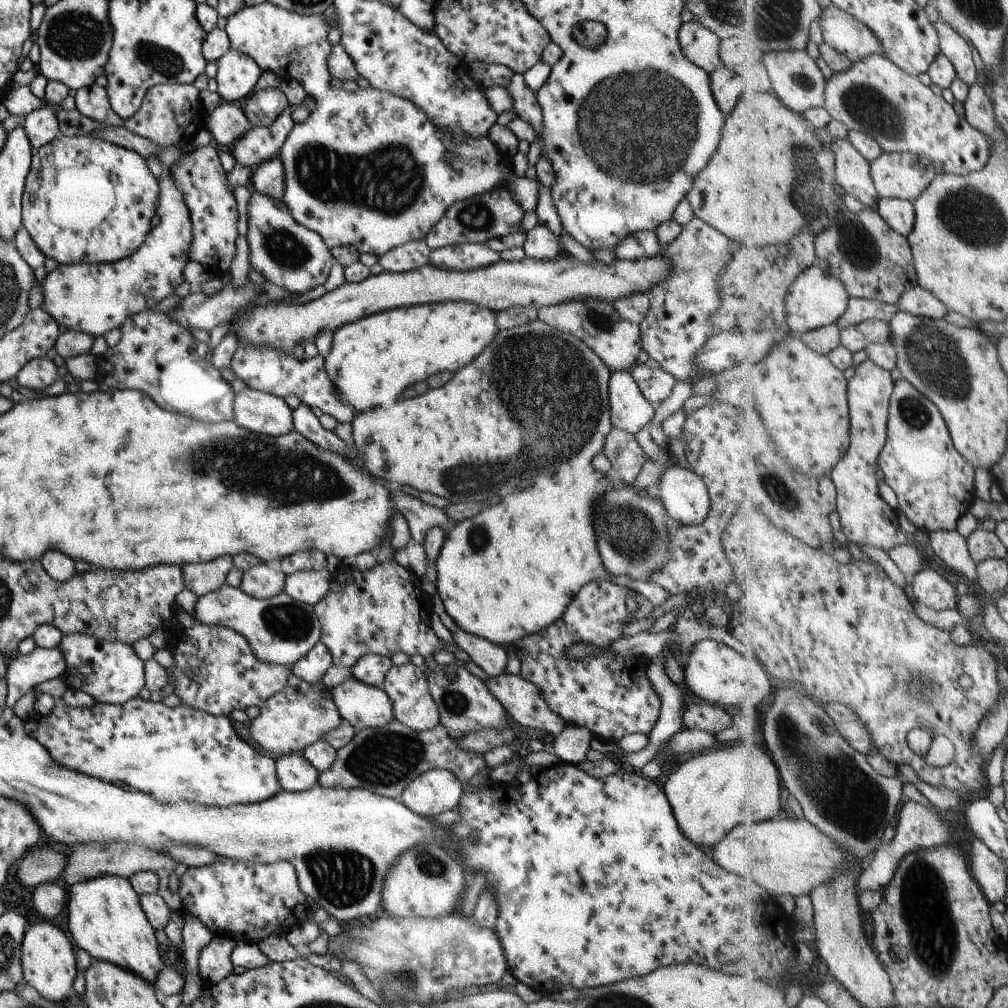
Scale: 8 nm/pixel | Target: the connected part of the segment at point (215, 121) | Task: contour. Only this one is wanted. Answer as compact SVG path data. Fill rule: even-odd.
M220 101L212 112L207 113L206 130L212 136L212 143L219 150L229 150L235 140L251 128L244 115L242 105Z

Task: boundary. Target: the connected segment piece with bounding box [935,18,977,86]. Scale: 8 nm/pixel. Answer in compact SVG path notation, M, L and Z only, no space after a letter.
M939 18L935 25L938 30L942 52L955 65L958 77L971 86L977 82L977 64L975 64L975 58L973 58L975 48L948 22L946 23Z

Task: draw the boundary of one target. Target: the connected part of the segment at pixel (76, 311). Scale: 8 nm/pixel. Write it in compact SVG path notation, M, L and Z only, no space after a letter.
M164 172L158 180L158 201L154 214L159 218L155 227L143 238L130 257L121 258L112 263L71 263L59 265L46 273L40 282L42 303L40 308L58 325L66 329L87 333L93 338L103 336L111 329L119 329L126 318L149 311L163 298L173 294L173 288L183 282L181 272L188 262L188 251L191 244L191 225L187 207L184 205L181 192L176 188L170 177Z

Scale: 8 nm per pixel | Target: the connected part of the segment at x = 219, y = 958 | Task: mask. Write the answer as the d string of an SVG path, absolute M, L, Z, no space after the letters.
M213 935L209 944L201 949L196 968L201 981L216 983L231 974L230 954L236 938L230 935Z

